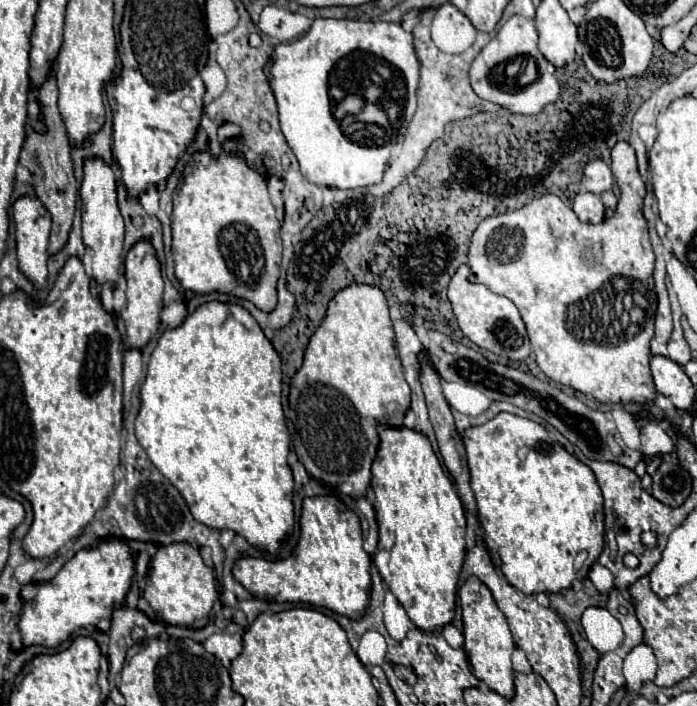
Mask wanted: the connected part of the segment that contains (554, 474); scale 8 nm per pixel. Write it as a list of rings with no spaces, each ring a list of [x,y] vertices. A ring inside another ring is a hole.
[[[507,412],[497,414],[481,426],[465,430],[463,444],[467,450],[471,488],[477,498],[483,536],[493,564],[505,574],[507,582],[523,594],[551,594],[569,588],[573,580],[583,580],[605,546],[603,494],[591,468],[553,442],[541,424]],[[579,552],[587,552],[587,560],[577,572],[573,562]]]

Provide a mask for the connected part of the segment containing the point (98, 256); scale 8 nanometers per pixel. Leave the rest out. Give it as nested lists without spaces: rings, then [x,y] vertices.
[[[99,158],[95,160],[85,160],[85,176],[81,184],[81,214],[83,214],[83,244],[93,250],[93,280],[103,286],[109,284],[111,290],[117,288],[119,284],[119,272],[121,272],[121,252],[123,252],[123,218],[117,208],[117,184],[115,184],[115,174],[113,170]]]

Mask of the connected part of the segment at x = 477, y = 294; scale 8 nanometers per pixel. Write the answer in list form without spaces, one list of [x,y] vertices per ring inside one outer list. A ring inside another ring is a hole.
[[[459,266],[455,276],[449,282],[449,302],[453,308],[453,314],[459,322],[459,328],[463,330],[463,334],[475,342],[479,348],[489,350],[501,358],[509,358],[509,360],[525,360],[531,354],[531,346],[529,346],[529,338],[527,338],[527,330],[525,324],[519,316],[519,310],[515,308],[515,304],[499,294],[493,294],[487,286],[483,284],[473,284],[467,280],[469,276],[469,266]]]

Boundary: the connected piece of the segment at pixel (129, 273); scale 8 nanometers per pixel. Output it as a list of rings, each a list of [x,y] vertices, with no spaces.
[[[139,240],[125,258],[125,308],[121,310],[121,318],[125,322],[125,336],[123,336],[123,350],[143,350],[147,342],[159,330],[159,314],[163,308],[163,278],[159,260],[155,256],[153,246],[147,240]]]

